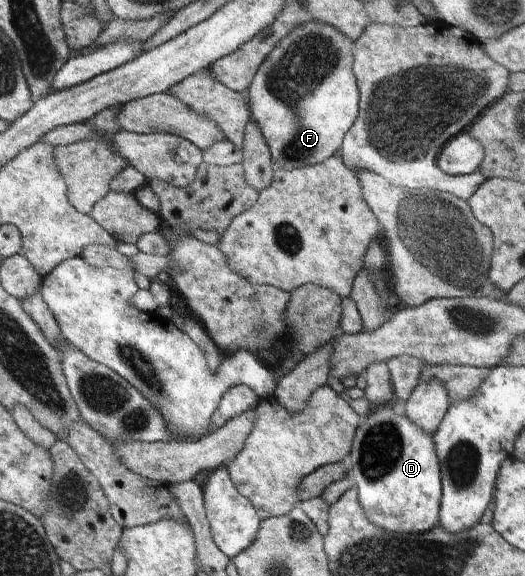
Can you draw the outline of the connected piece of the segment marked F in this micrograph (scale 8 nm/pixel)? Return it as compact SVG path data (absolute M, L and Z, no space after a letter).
M321 22L297 26L261 63L246 92L250 119L258 125L269 146L273 166L294 170L325 161L340 149L344 135L358 116L360 93L352 67L353 41Z

